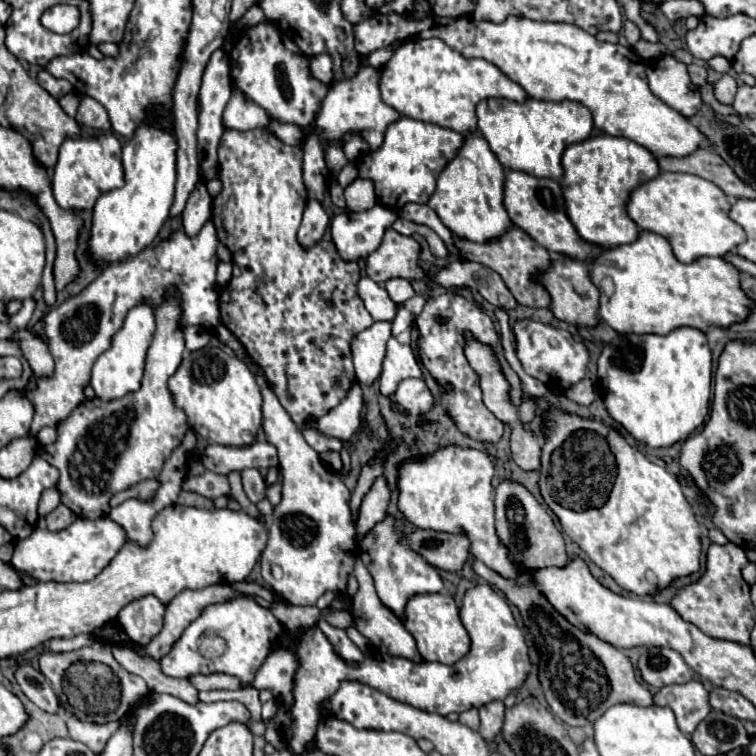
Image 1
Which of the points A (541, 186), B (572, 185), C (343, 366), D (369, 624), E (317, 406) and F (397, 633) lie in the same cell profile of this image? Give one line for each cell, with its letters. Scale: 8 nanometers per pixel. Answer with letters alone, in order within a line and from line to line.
A
B
C E
D F

